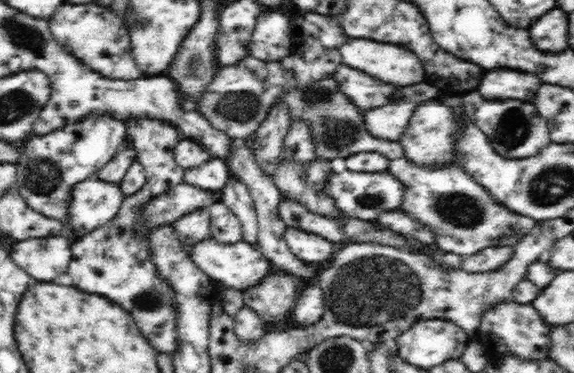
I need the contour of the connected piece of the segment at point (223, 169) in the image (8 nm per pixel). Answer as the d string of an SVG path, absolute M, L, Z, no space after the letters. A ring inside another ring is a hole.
M211 158L198 167L184 169L183 182L199 189L220 191L226 186L230 177L232 174L226 161Z

